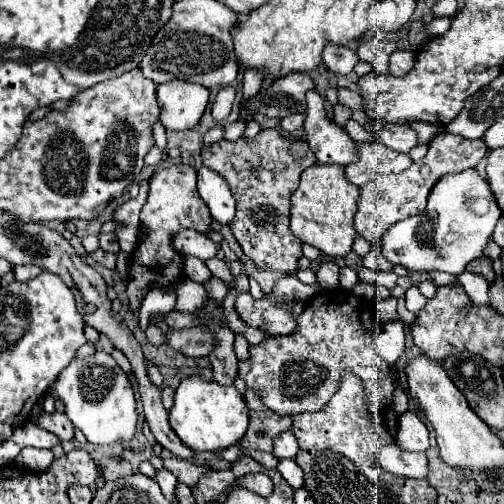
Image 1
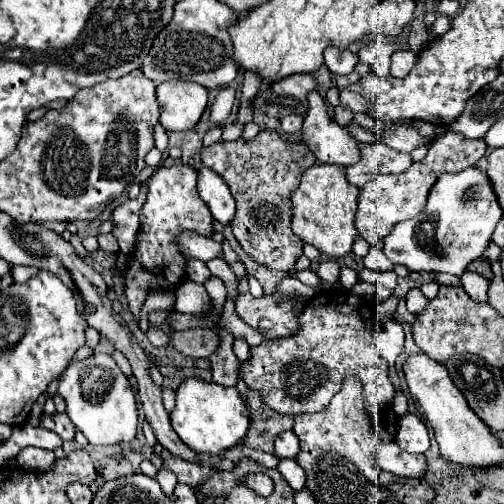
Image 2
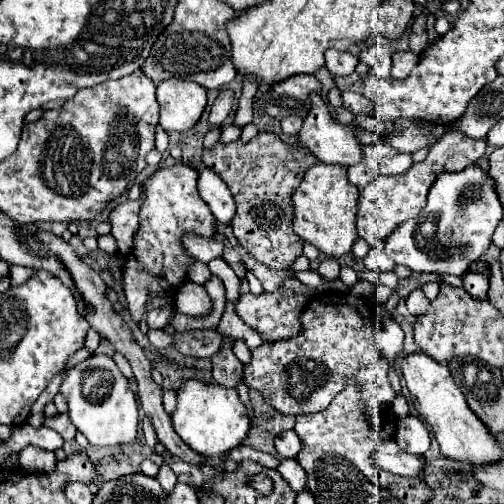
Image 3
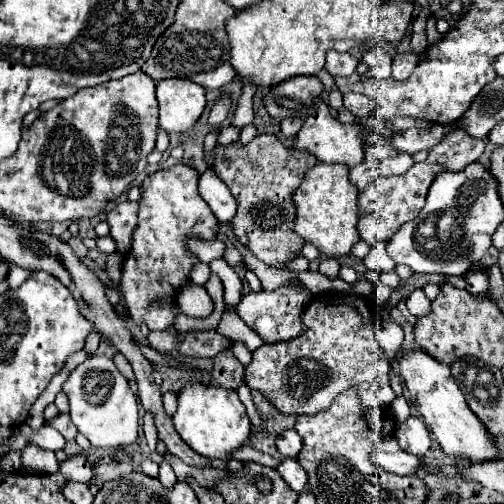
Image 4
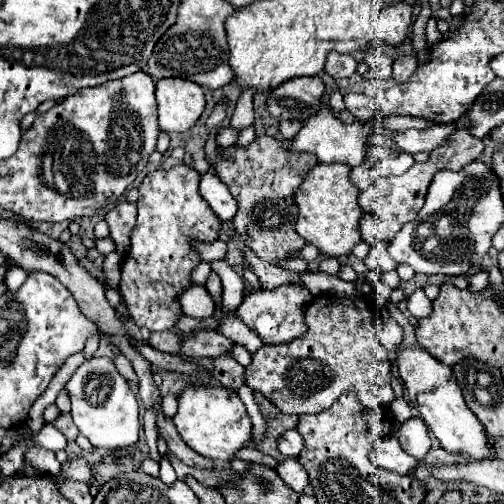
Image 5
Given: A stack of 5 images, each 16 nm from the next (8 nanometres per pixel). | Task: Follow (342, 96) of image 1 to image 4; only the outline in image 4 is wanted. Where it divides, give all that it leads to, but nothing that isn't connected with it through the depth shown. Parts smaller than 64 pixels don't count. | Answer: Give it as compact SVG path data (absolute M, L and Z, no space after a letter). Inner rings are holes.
M344 92L342 98L344 98L344 106L346 106L354 116L364 116L364 118L368 118L368 116L372 116L372 112L376 110L374 104L372 104L372 100L368 100L368 98L362 96L362 94Z

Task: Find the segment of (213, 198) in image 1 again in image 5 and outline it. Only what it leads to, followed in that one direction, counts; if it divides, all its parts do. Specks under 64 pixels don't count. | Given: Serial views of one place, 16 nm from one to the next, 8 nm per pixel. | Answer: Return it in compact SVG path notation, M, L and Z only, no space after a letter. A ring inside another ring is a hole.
M214 172L202 174L202 178L200 178L200 194L212 206L214 214L222 222L230 222L234 218L234 214L238 210L236 200L230 194L230 190L224 186L224 182Z

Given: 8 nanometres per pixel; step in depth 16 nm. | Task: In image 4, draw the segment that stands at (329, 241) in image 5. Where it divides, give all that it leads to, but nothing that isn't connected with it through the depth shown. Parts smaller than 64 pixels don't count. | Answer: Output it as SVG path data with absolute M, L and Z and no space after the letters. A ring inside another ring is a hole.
M316 164L312 166L300 188L294 194L296 220L294 230L300 238L314 244L322 254L340 258L358 242L358 188L348 180L348 166L342 164Z

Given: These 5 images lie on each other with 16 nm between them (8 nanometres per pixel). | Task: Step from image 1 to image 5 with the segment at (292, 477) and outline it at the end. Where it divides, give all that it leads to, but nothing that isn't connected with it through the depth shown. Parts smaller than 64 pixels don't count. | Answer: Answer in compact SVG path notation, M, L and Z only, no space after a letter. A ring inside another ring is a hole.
M286 458L284 462L280 462L280 466L276 468L278 474L282 476L282 480L292 488L296 490L298 494L302 494L308 486L308 474L306 470L302 468L302 464L294 458Z

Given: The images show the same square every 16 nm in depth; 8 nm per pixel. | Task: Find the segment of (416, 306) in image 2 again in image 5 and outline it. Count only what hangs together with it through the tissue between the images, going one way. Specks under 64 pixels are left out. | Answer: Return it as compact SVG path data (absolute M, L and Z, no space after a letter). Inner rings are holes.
M416 290L414 294L410 294L408 298L408 310L414 318L422 318L428 316L432 310L432 302L426 298L426 294L422 290Z

